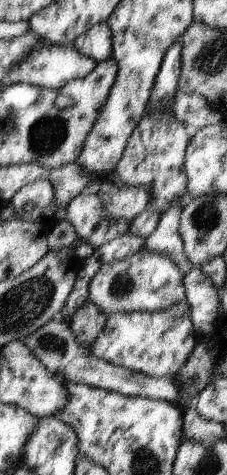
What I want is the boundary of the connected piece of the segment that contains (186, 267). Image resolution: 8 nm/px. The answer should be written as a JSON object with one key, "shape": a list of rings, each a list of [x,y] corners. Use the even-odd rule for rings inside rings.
{"shape":[[[177,200],[173,202],[173,206],[167,208],[167,212],[161,215],[155,232],[146,238],[144,249],[149,252],[158,252],[172,259],[180,267],[181,274],[187,276],[194,266],[187,258],[180,235],[180,216],[184,205],[184,201]]]}

